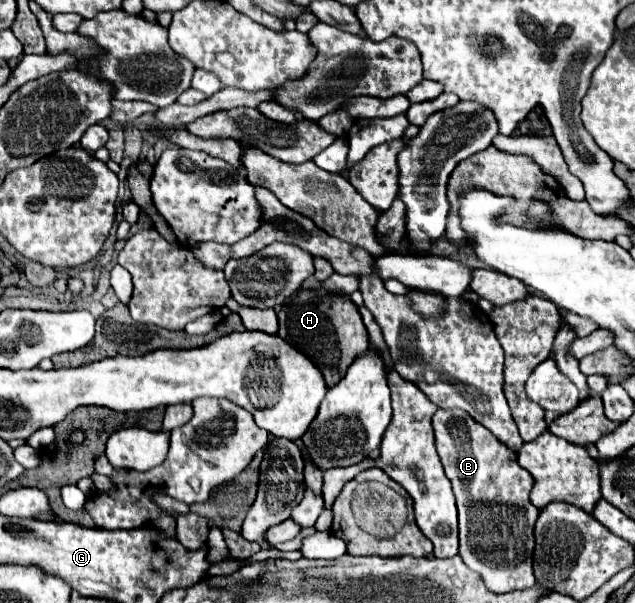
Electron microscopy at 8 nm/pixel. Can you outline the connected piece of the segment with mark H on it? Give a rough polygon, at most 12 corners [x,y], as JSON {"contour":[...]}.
{"contour":[[300,288],[278,336],[338,384],[368,348],[356,304]]}

